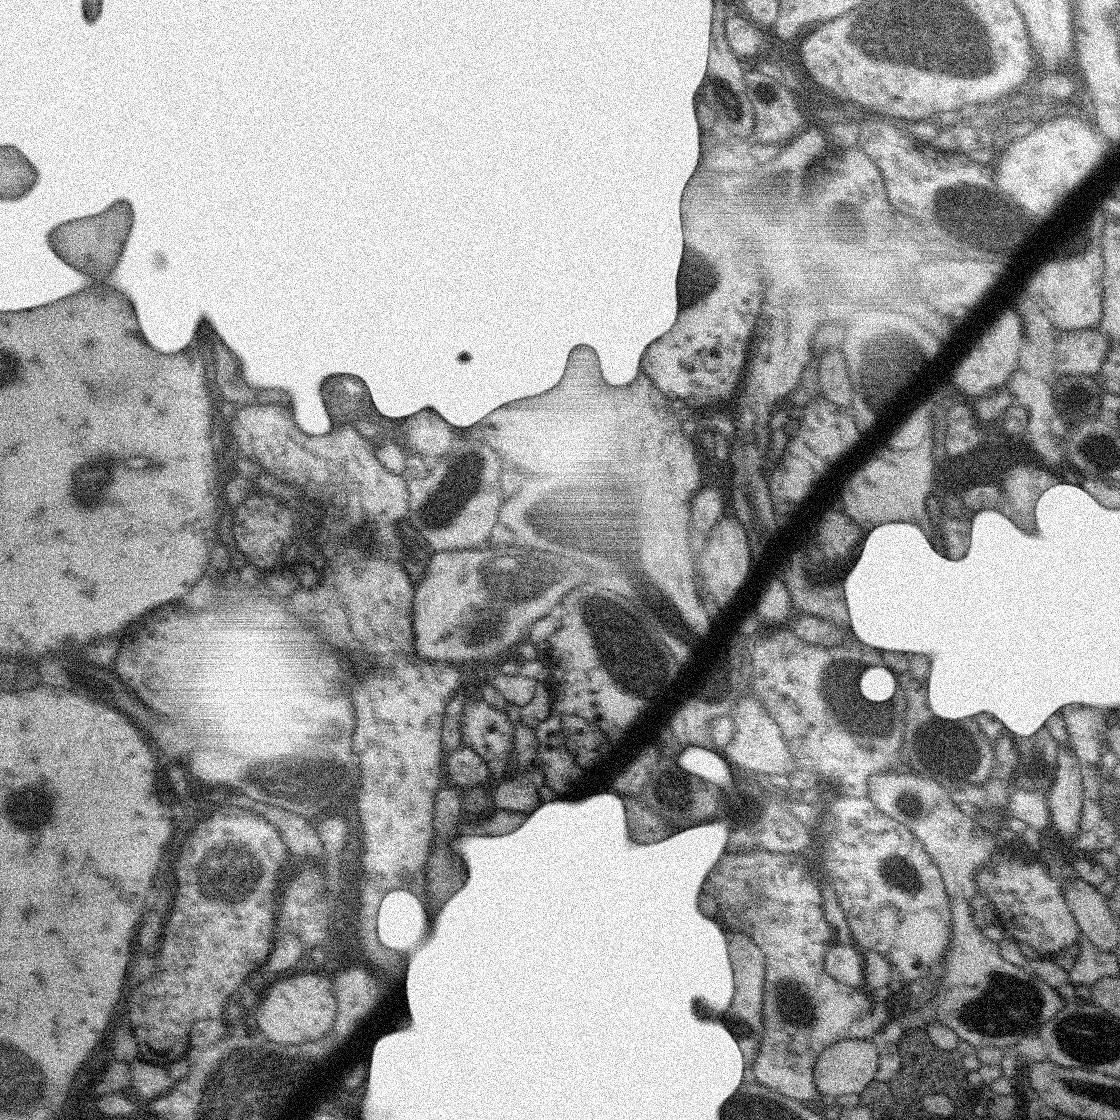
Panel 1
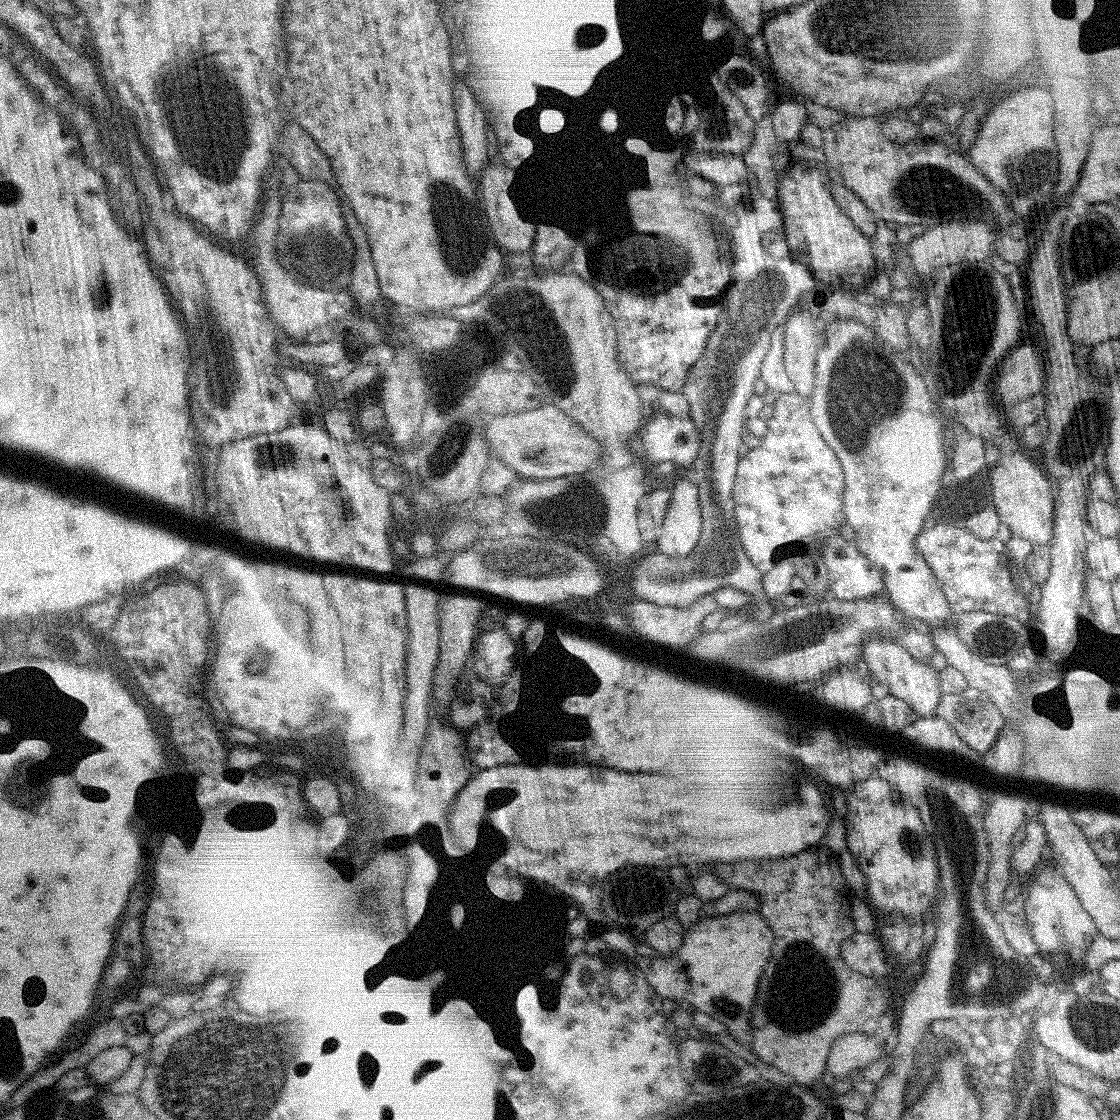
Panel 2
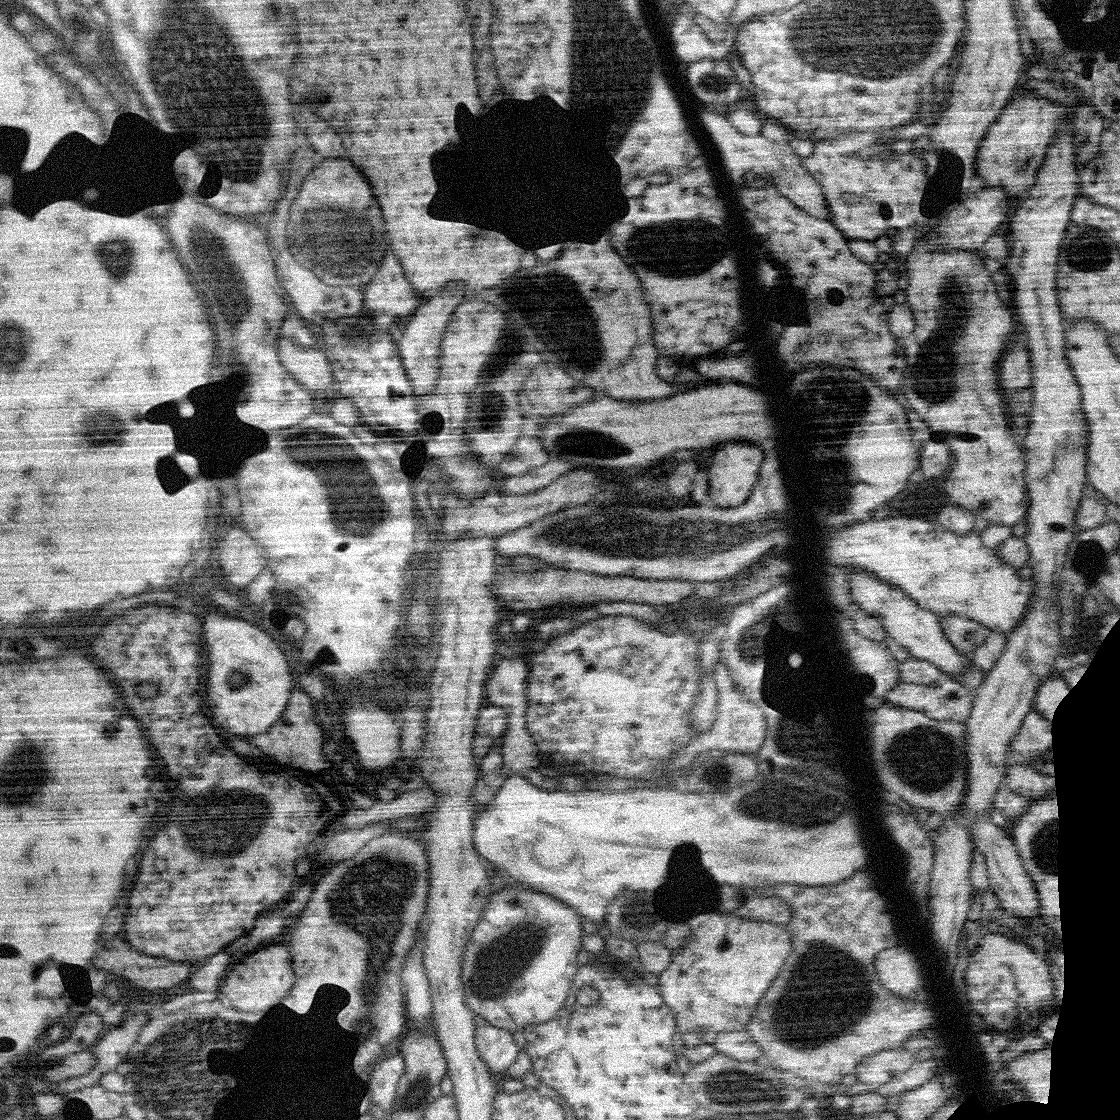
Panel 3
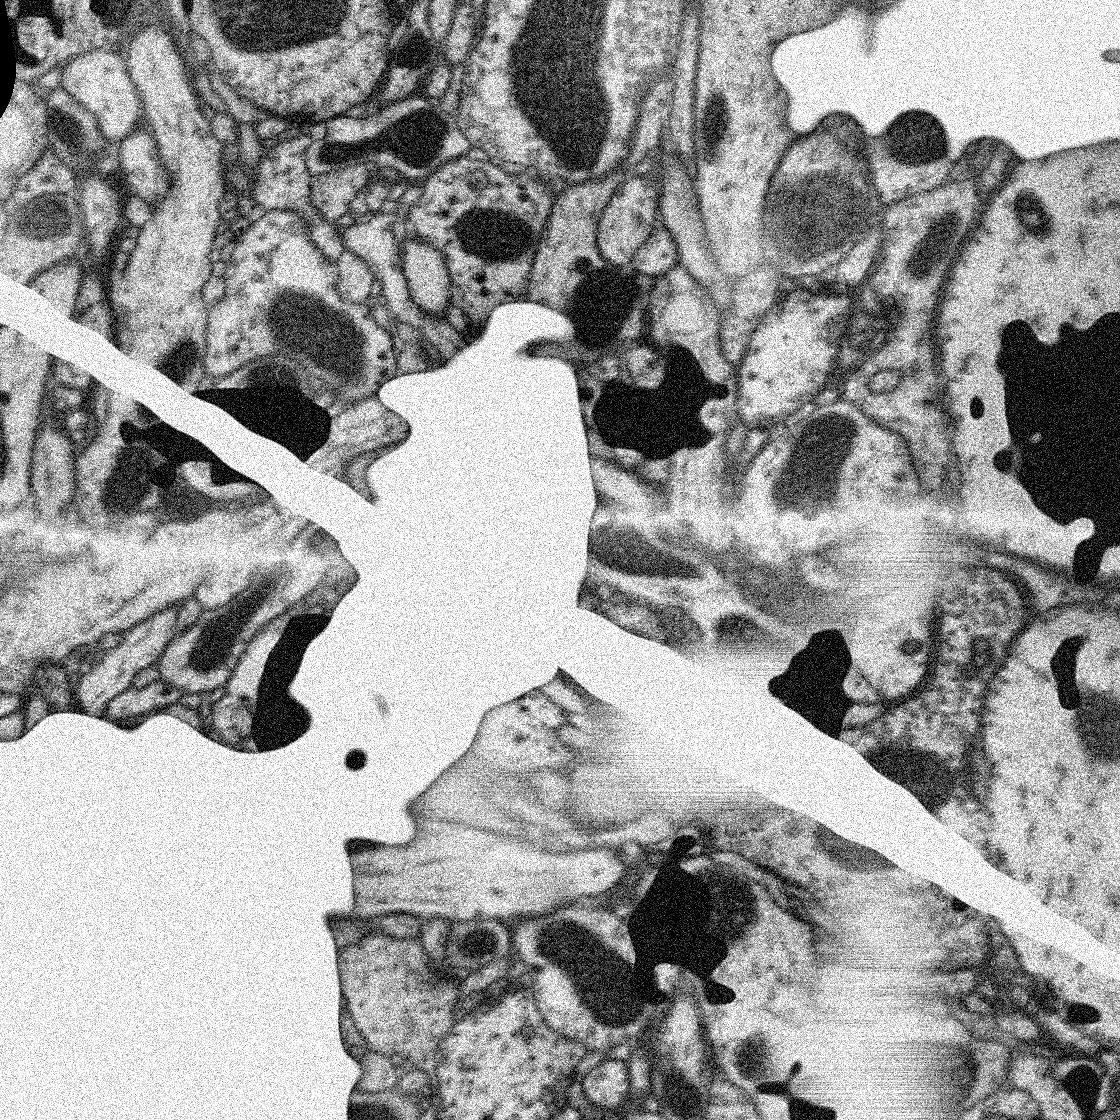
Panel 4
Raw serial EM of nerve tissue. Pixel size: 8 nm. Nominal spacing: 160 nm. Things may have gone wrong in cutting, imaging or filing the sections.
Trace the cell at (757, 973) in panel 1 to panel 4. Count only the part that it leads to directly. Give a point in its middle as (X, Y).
(399, 1007)

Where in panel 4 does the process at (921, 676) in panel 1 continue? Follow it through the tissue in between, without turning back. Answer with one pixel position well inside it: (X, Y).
(198, 659)

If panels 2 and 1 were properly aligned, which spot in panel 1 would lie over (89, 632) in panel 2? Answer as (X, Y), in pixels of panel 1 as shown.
(82, 658)

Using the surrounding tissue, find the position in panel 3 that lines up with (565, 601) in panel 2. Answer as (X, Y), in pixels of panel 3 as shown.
(604, 575)

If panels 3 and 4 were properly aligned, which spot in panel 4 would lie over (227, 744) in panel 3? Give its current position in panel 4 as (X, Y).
(906, 709)

